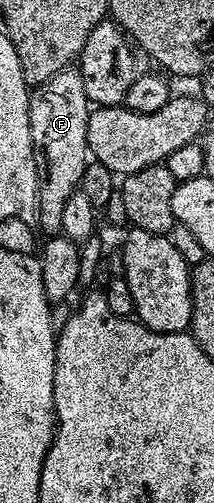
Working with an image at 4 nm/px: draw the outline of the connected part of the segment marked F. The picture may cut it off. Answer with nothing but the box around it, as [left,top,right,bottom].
[29,67,91,234]

